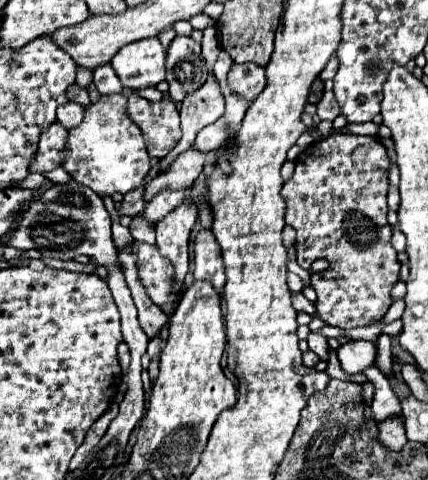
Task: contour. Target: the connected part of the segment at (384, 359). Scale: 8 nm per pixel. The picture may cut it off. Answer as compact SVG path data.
M380 335L377 346L376 367L386 376L394 375L393 355L391 350L391 337Z

